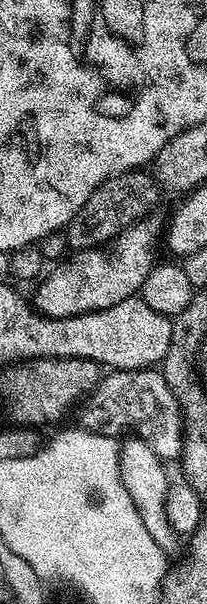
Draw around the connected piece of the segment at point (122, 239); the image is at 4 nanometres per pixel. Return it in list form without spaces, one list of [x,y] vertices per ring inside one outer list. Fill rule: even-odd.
[[[143,220],[129,226],[114,239],[112,249],[114,251],[110,255],[102,254],[106,252],[98,248],[71,253],[71,258],[64,259],[37,283],[38,291],[34,300],[32,298],[33,309],[48,318],[67,318],[112,308],[112,304],[120,304],[120,300],[135,297],[141,291],[148,272],[156,264],[153,224],[150,220]]]

